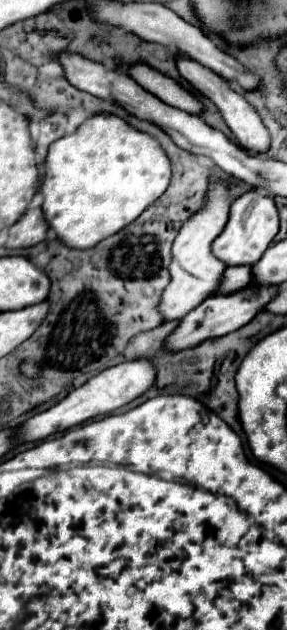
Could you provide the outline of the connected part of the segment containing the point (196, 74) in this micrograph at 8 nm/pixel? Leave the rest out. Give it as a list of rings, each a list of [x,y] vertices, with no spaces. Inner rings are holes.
[[[179,59],[179,73],[181,77],[195,89],[199,91],[201,95],[205,95],[207,99],[211,99],[217,109],[221,111],[225,123],[229,125],[229,129],[233,131],[233,135],[237,137],[239,145],[243,149],[249,149],[249,151],[255,151],[255,153],[265,153],[269,149],[269,131],[265,129],[265,125],[261,123],[261,117],[257,115],[257,111],[245,101],[245,97],[237,91],[233,91],[227,81],[223,77],[219,77],[217,73],[213,73],[211,69],[203,67],[201,63],[197,61],[189,61],[189,59]]]

